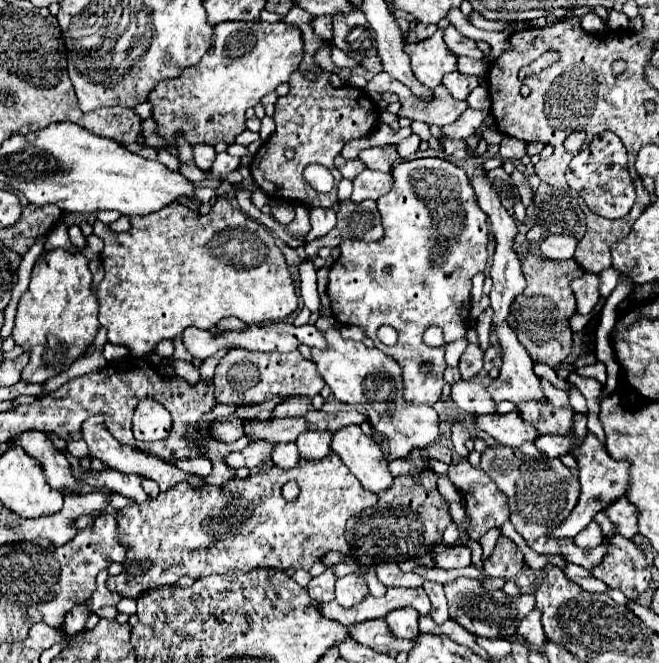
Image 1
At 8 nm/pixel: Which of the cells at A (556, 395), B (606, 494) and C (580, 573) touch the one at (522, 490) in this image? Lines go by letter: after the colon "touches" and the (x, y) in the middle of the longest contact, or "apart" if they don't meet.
A: apart
B: touches (569, 513)
C: touches (579, 566)

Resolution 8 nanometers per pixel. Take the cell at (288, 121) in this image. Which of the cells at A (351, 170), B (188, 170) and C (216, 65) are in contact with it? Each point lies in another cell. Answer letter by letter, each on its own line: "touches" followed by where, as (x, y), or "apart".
A: touches (335, 166)
B: apart
C: touches (303, 45)

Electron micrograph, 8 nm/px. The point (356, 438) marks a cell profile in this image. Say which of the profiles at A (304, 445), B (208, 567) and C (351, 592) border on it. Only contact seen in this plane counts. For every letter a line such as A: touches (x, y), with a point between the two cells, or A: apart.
A: touches (331, 440)
B: touches (351, 473)
C: apart

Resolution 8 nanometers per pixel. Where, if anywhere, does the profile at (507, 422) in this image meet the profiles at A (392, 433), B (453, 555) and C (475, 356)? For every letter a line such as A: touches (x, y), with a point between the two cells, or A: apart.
A: apart
B: apart
C: apart

